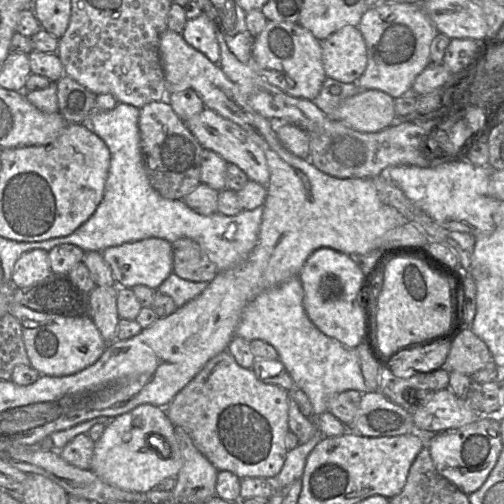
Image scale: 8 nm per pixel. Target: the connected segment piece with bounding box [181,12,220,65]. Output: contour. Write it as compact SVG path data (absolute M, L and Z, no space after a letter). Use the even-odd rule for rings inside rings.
M205 13L188 19L181 33L185 41L203 53L212 63L220 61L220 48L212 22Z

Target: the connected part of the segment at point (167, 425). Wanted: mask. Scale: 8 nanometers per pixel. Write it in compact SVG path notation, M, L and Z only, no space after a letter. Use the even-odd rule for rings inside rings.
M141 404L129 412L114 417L95 442L90 470L103 482L118 488L147 492L168 477L176 477L183 465L177 428L162 407ZM168 443L170 456L162 457L154 447Z

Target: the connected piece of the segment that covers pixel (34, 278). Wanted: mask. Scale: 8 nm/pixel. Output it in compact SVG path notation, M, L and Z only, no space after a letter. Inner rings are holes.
M33 249L23 253L14 265L11 282L15 287L29 287L52 273L49 254L42 249Z

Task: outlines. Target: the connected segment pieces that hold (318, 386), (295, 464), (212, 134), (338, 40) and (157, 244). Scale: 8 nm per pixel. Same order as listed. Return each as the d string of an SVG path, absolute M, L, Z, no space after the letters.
M298 277L257 295L244 309L235 336L247 341L262 340L277 351L295 387L308 396L314 415L327 411L331 396L347 390L367 393L355 348L343 345L321 332L309 319L303 306L304 291Z
M316 428L311 439L287 452L280 473L273 479L278 489L286 489L294 481L302 478L308 455L323 438L323 434Z
M208 108L186 121L185 124L204 149L215 152L227 163L239 167L250 181L267 187L270 174L265 154L239 125Z
M347 25L321 41L326 77L342 83L356 83L367 65L367 50L356 26Z
M147 238L141 241L110 247L101 252L110 266L115 285L133 288L145 285L157 290L162 282L173 272L172 244L161 238Z

